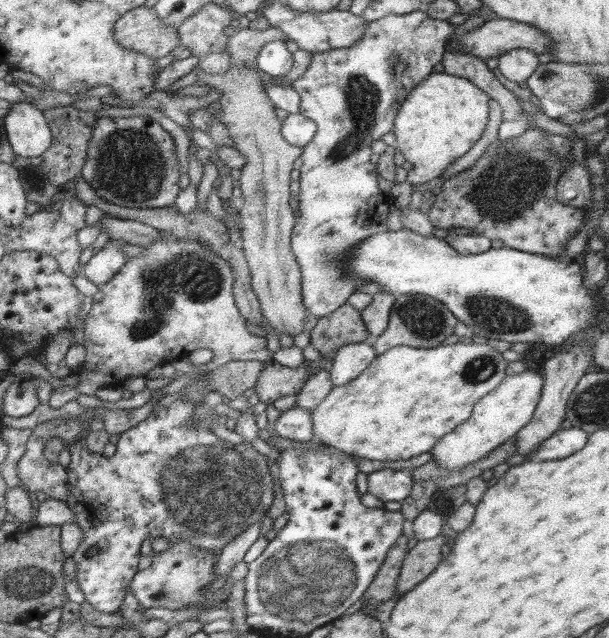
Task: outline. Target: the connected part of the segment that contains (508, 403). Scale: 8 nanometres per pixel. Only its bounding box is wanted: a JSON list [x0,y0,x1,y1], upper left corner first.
[431,369,543,471]

